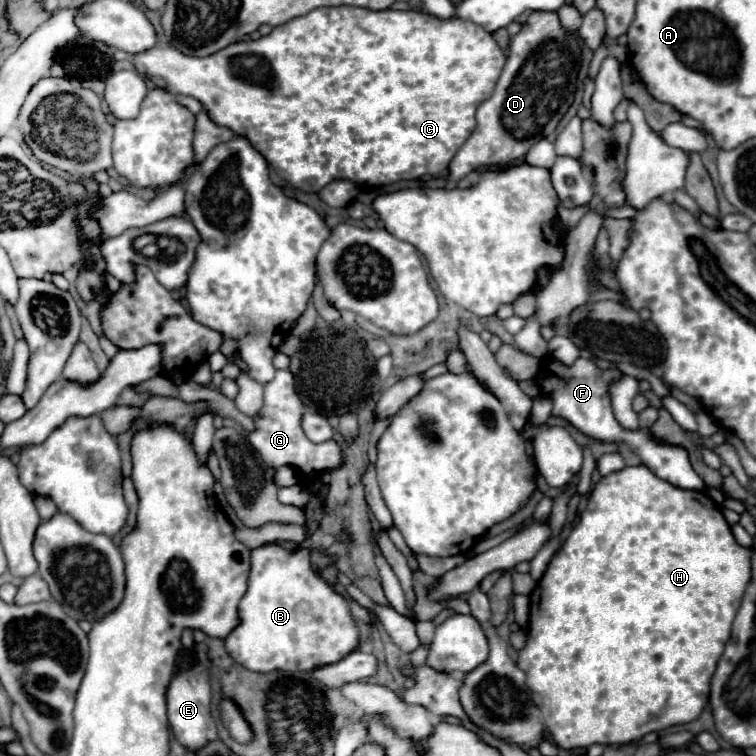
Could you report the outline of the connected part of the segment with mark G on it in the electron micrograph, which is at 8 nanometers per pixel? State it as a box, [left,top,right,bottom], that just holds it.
[248,371,340,479]

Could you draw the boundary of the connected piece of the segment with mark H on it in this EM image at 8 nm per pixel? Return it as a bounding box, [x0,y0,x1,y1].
[518,465,750,749]

